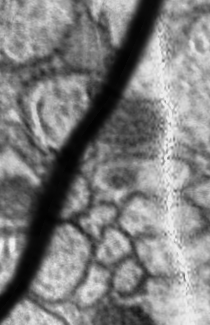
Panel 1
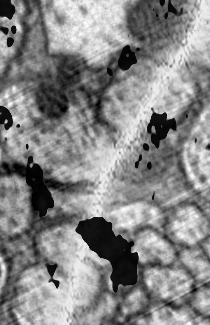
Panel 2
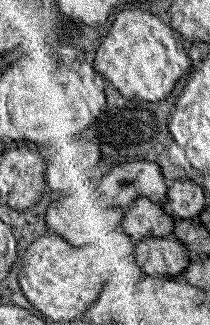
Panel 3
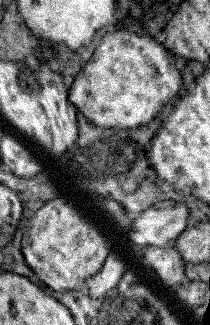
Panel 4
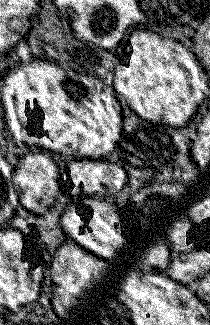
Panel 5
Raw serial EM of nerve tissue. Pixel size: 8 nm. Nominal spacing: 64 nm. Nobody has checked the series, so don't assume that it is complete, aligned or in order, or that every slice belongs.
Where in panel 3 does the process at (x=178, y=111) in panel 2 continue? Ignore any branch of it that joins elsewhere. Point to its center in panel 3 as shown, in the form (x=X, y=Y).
(x=142, y=56)

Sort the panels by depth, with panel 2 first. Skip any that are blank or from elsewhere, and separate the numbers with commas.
2, 4, 3, 1, 5

